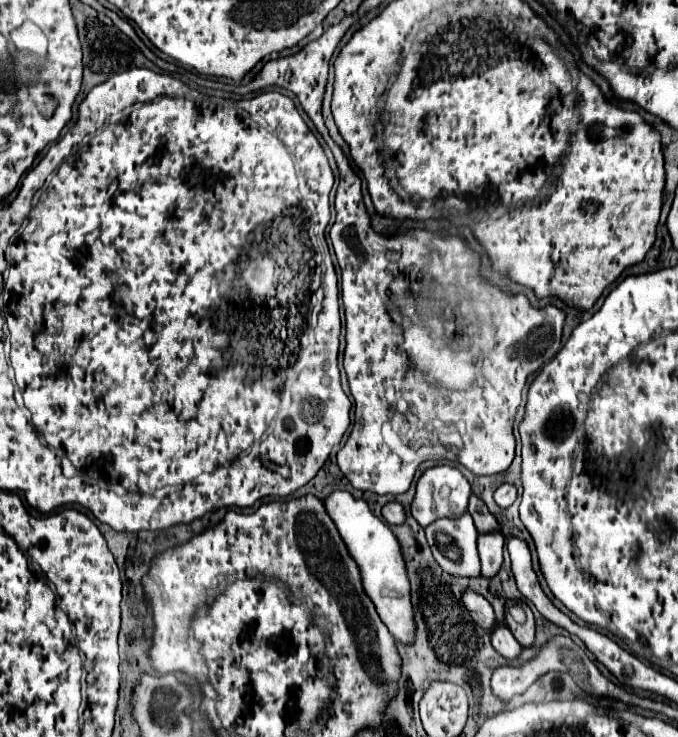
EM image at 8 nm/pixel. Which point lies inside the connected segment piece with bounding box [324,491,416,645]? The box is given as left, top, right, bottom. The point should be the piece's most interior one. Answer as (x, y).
(373, 545)

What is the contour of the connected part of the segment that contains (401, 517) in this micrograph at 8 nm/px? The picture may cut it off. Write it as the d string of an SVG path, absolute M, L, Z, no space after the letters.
M396 501L384 505L382 515L384 515L384 519L386 519L390 525L402 525L402 523L406 521L406 511L404 511L404 507L402 507L400 503L396 503Z

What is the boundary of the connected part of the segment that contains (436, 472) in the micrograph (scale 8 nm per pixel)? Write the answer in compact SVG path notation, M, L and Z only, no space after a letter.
M438 465L438 467L426 469L424 475L420 477L418 487L416 487L416 497L414 497L414 501L412 501L410 513L412 513L412 517L414 517L422 527L430 525L430 523L434 523L436 519L442 519L442 517L456 519L456 517L460 517L460 515L466 513L470 495L472 495L470 483L466 481L466 477L464 477L456 467Z

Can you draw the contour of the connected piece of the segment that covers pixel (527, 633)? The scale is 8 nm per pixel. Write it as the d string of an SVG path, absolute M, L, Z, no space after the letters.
M506 607L506 623L508 623L508 629L512 631L512 635L522 643L522 647L532 647L536 627L534 627L532 611L530 611L528 607L526 607L526 623L518 623L518 621L514 621L514 617L510 615L510 609Z

